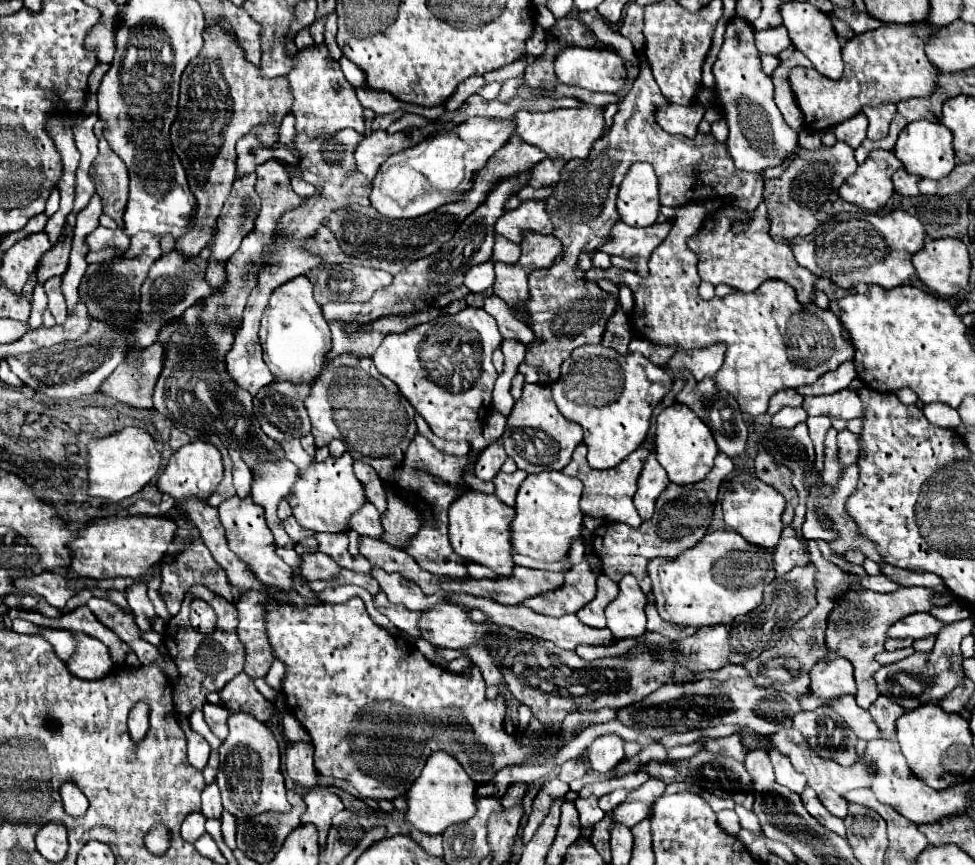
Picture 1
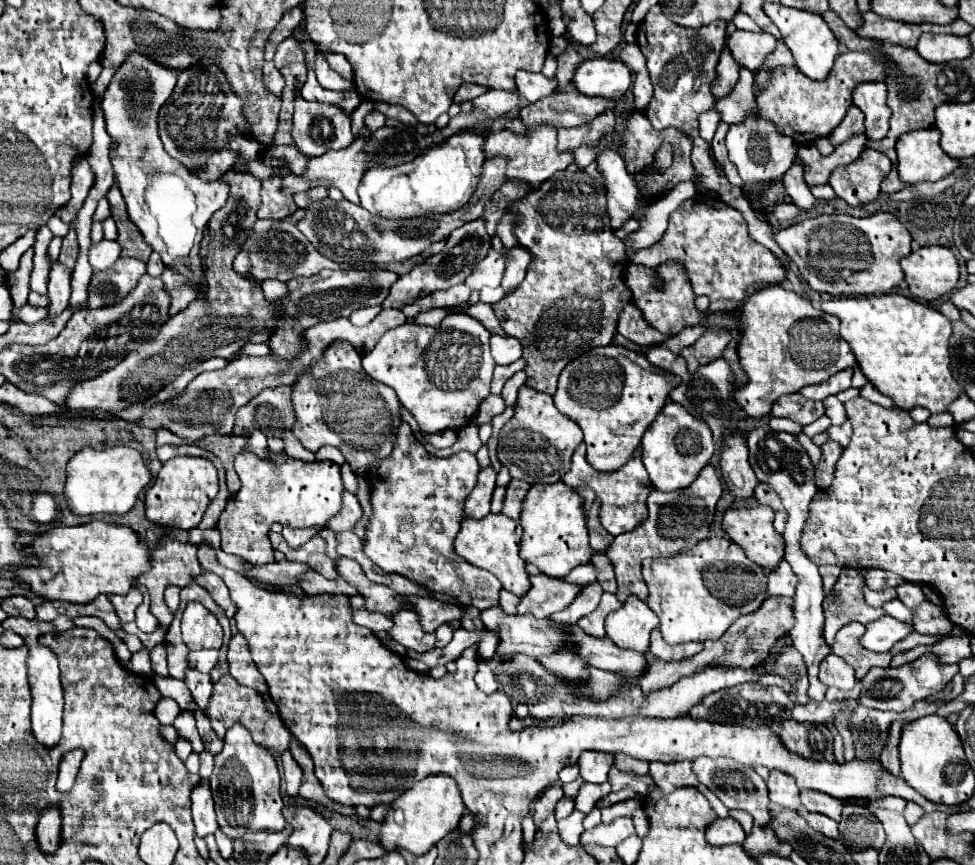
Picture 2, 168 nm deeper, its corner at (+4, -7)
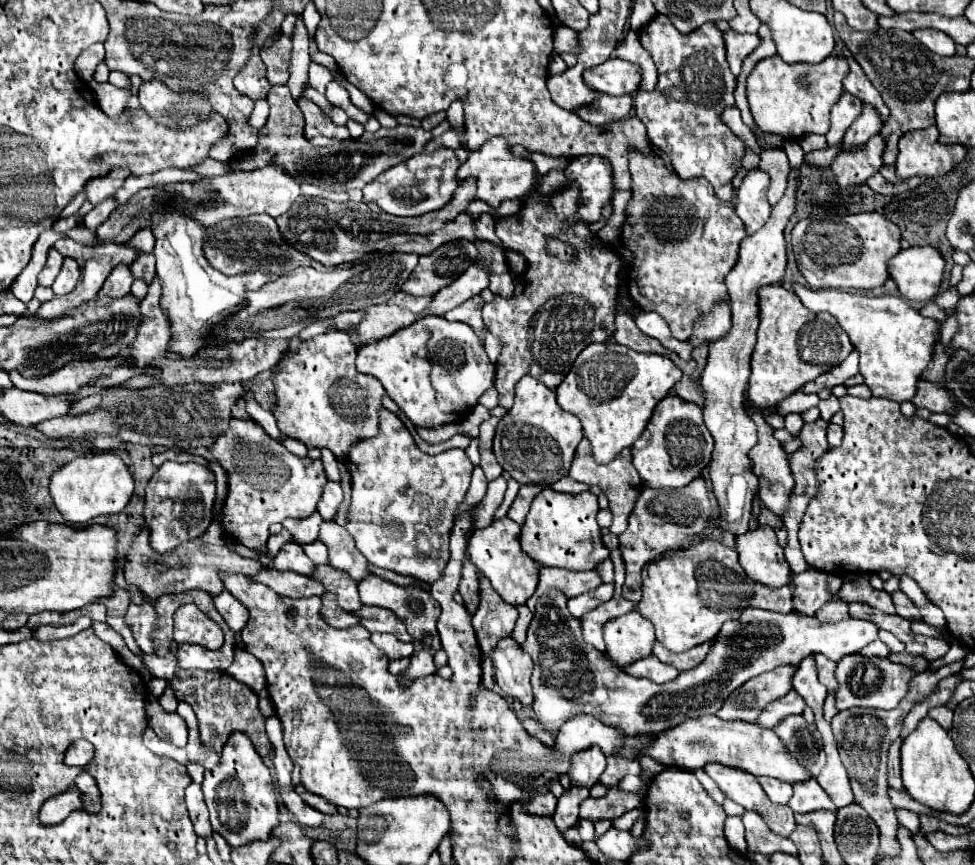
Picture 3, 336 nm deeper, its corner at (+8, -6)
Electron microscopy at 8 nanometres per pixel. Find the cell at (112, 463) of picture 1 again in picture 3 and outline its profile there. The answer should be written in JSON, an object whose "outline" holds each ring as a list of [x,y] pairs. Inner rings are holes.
{"outline":[[[112,452],[74,458],[50,478],[50,496],[54,500],[54,506],[58,508],[62,518],[72,524],[84,524],[96,516],[122,512],[132,492],[134,478],[130,476],[126,464]]]}

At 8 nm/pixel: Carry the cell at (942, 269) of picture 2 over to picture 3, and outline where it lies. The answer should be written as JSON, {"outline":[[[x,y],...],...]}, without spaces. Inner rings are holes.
{"outline":[[[912,246],[890,258],[888,274],[904,298],[926,302],[938,294],[944,260],[932,246]]]}

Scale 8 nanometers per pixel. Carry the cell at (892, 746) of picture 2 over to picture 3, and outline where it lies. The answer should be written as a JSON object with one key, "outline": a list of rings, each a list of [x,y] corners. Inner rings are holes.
{"outline":[[[898,738],[890,746],[890,752],[888,752],[888,784],[894,790],[904,792],[904,784],[902,784],[902,778],[900,778],[900,744],[902,744],[902,740]]]}

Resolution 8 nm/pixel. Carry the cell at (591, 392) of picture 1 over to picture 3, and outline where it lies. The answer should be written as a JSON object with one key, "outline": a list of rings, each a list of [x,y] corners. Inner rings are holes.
{"outline":[[[608,340],[606,344],[590,344],[578,354],[570,374],[556,388],[556,394],[558,404],[580,418],[584,436],[592,442],[596,462],[606,464],[614,460],[622,448],[636,442],[656,404],[668,396],[680,378],[682,370],[670,358],[660,354],[638,354]]]}

